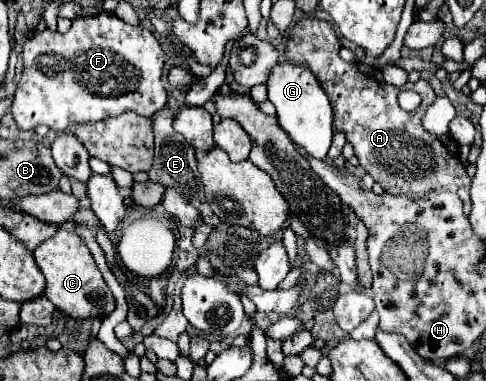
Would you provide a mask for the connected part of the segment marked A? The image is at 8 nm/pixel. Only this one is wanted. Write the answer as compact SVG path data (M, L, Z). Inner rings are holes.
M302 18L288 30L288 38L290 40L284 54L286 60L304 64L316 74L318 82L332 102L332 130L346 134L346 140L354 146L360 166L384 188L384 192L422 198L432 190L450 190L456 192L464 202L464 212L470 212L470 176L458 162L458 144L452 140L452 146L446 146L440 138L428 134L420 124L426 108L436 98L426 80L420 78L415 83L407 82L407 89L417 92L422 102L416 110L404 112L398 106L400 88L386 84L382 78L382 70L364 62L346 64L340 60L340 38L330 22L318 18Z

